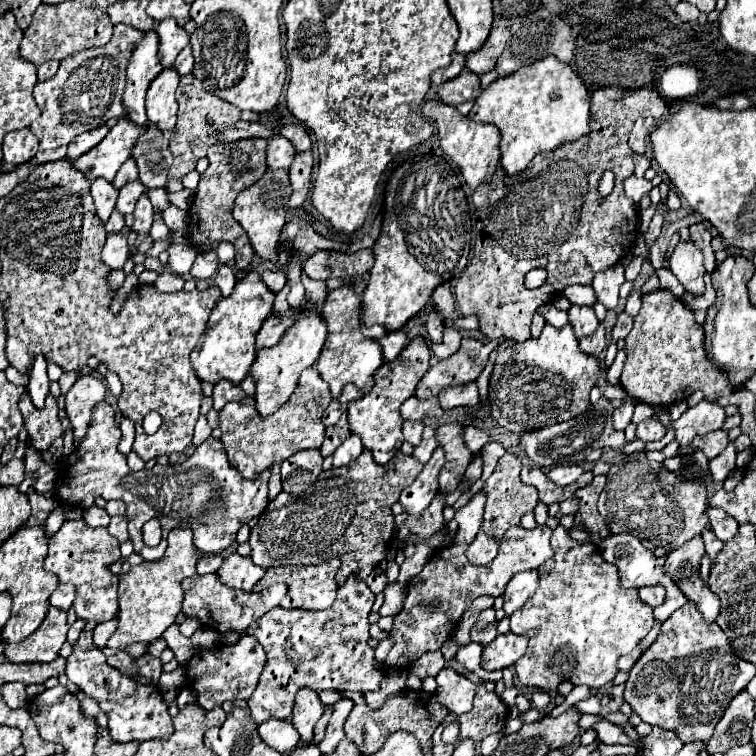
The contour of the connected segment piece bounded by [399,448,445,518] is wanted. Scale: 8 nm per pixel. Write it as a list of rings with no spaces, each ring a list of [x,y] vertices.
[[[437,448],[431,456],[431,460],[423,466],[421,474],[413,480],[413,484],[409,484],[403,492],[401,492],[401,506],[405,508],[407,514],[411,516],[421,516],[423,510],[431,504],[431,500],[435,498],[435,494],[439,492],[437,486],[437,474],[445,464],[445,454],[441,448]]]

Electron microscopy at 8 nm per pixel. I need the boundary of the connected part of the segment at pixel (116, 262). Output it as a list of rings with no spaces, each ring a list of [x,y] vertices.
[[[123,228],[119,234],[109,234],[107,242],[101,250],[101,260],[109,268],[123,268],[127,256],[129,256],[129,246],[127,246],[127,236],[129,228]]]

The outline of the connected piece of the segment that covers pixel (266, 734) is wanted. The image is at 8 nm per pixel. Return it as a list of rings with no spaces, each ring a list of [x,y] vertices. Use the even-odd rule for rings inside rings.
[[[271,718],[271,720],[265,720],[263,724],[259,724],[259,736],[261,740],[275,748],[277,752],[281,754],[287,754],[291,752],[297,744],[299,744],[299,732],[295,730],[295,726],[287,720],[277,720],[277,718]]]

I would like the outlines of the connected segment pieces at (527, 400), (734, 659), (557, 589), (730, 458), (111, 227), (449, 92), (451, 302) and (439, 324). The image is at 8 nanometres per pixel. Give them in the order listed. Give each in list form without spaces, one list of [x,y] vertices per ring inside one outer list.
[[[545,324],[539,338],[515,344],[515,348],[497,356],[489,382],[491,414],[509,432],[531,432],[569,420],[591,406],[589,390],[595,386],[599,372],[599,360],[581,352],[569,324],[563,328]]]
[[[689,602],[683,608],[675,610],[661,624],[655,642],[641,654],[641,658],[631,668],[629,680],[625,684],[625,702],[633,708],[635,714],[641,716],[643,722],[651,726],[657,724],[667,730],[673,728],[673,732],[683,742],[693,742],[693,740],[709,742],[717,720],[721,720],[725,708],[729,706],[729,700],[733,700],[737,692],[745,690],[745,686],[751,682],[753,676],[755,676],[755,666],[741,660],[733,652],[725,632],[717,624],[707,624],[699,614],[699,610],[695,608],[695,604]]]
[[[557,526],[553,530],[551,548],[555,554],[539,567],[539,588],[535,596],[511,616],[511,632],[525,634],[529,638],[525,656],[515,664],[517,678],[521,684],[535,686],[545,692],[555,690],[563,680],[569,680],[571,684],[585,684],[589,688],[601,688],[615,678],[617,658],[621,654],[629,654],[651,630],[653,610],[639,600],[635,588],[621,588],[617,568],[595,554],[593,544],[577,544],[569,538],[563,526]]]
[[[729,444],[725,448],[725,452],[715,456],[713,460],[709,460],[709,472],[717,484],[723,484],[725,478],[735,470],[735,456],[737,456],[735,446]]]
[[[113,210],[113,214],[109,216],[109,220],[105,222],[105,230],[107,232],[119,232],[123,228],[123,214],[119,214],[117,210]]]
[[[463,70],[459,76],[441,82],[437,88],[439,100],[443,100],[445,104],[453,104],[453,106],[459,106],[467,100],[475,100],[477,92],[481,92],[477,78],[479,78],[477,74]]]
[[[439,284],[433,292],[435,308],[441,312],[443,318],[449,318],[455,312],[455,298],[451,294],[451,288],[447,284]]]
[[[435,310],[429,312],[429,318],[425,322],[427,326],[427,332],[429,332],[429,338],[431,342],[441,342],[441,334],[443,334],[443,320],[437,316]]]

